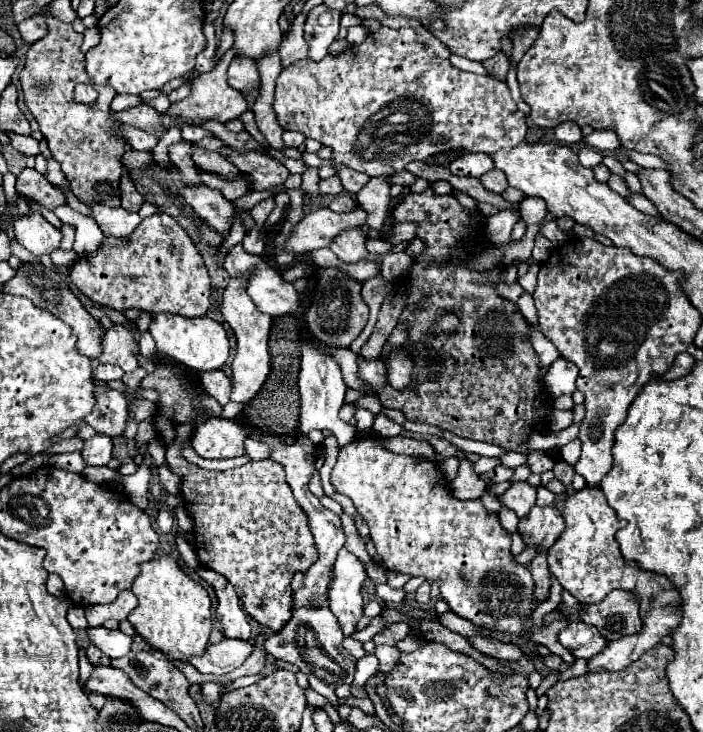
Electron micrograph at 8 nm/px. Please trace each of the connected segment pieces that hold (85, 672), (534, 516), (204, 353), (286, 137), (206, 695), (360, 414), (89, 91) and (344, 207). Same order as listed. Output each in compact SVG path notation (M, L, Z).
M79 650L79 668L80 668L80 684L83 688L86 686L86 681L92 673L92 665L86 658L84 650Z
M534 506L528 516L518 522L518 532L526 544L526 548L536 548L540 552L548 552L548 548L558 540L564 530L562 514L554 506Z
M152 314L152 322L150 322L150 334L158 346L158 352L176 360L178 364L192 368L196 372L204 372L204 370L218 370L226 364L228 356L230 356L230 344L228 344L228 336L226 330L222 328L222 324L210 320L208 316L198 316L198 318L184 318L184 316L176 316L176 314Z
M284 132L282 142L286 148L300 148L304 142L304 136L300 132Z
M207 682L202 685L201 692L206 703L214 704L220 699L220 684Z
M356 408L356 420L358 420L358 430L370 430L374 424L374 414L364 410L364 408Z
M78 84L74 88L74 102L94 106L96 104L96 98L98 98L98 94L96 94L96 90L90 84Z
M340 194L340 196L336 196L330 202L328 208L334 210L334 212L348 212L348 210L354 210L356 208L356 200L350 194Z

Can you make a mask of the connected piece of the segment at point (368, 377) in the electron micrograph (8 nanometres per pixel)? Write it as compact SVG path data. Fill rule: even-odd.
M358 356L358 368L360 368L358 372L360 372L362 380L368 382L372 390L384 388L384 384L386 384L386 366L380 360L366 362L364 358Z

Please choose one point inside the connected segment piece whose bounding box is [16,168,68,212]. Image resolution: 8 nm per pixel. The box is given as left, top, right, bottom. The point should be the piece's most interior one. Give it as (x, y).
(30, 183)

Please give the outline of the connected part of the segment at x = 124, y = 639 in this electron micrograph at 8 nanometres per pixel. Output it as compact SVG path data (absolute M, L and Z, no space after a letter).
M102 626L88 628L88 640L90 640L90 644L100 648L110 658L120 658L120 656L128 654L130 646L132 646L130 636L126 636L118 630L106 630Z

